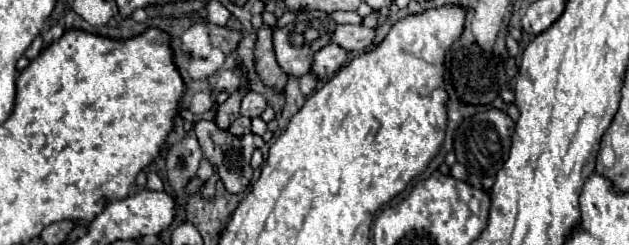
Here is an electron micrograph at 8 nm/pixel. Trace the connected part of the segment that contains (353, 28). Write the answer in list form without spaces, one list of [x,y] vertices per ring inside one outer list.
[[[338,25],[334,29],[332,41],[346,51],[364,51],[374,43],[374,29],[364,25]]]

